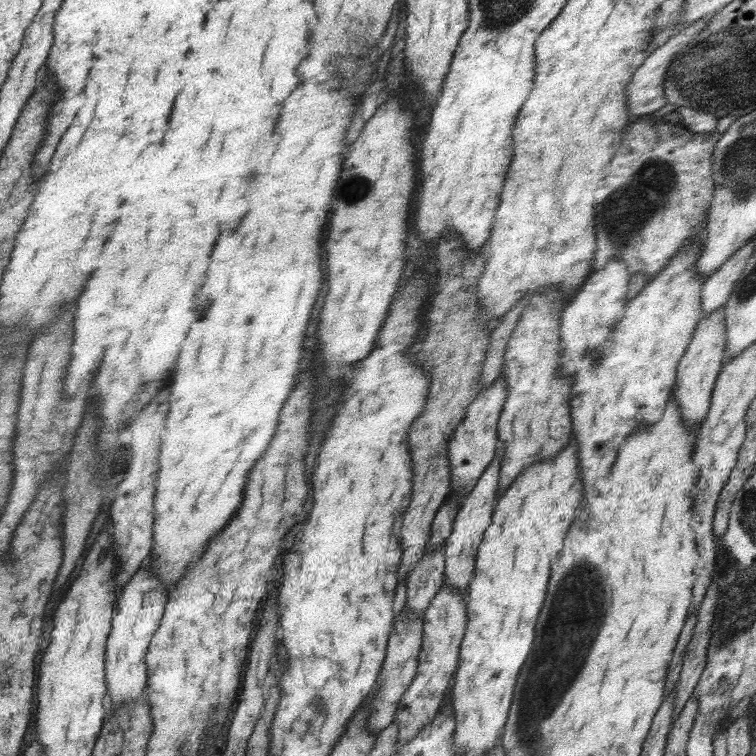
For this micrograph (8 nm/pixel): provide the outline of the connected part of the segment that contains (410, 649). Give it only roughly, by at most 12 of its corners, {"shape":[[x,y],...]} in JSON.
{"shape":[[406,606],[396,617],[380,688],[367,724],[378,733],[395,722],[418,674],[422,617]]}

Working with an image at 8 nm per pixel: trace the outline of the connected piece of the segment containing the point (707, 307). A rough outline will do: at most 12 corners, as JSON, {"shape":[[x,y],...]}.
{"shape":[[748,242],[703,281],[703,314],[728,302],[755,248]]}

